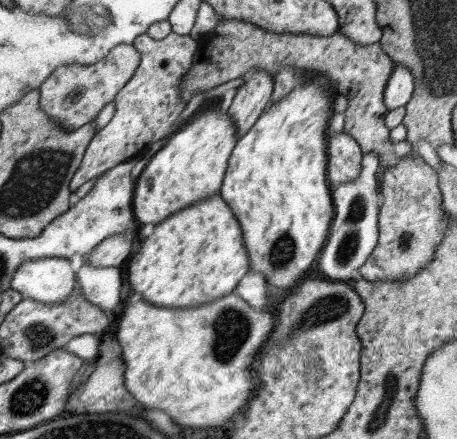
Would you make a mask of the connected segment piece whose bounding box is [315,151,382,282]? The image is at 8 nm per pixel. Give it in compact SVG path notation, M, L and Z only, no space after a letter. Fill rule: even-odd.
M374 151L363 154L360 176L354 182L332 186L332 202L334 202L334 218L328 231L328 240L316 258L316 272L328 281L353 282L361 276L360 270L368 261L380 235L378 213L380 213L381 193L376 174L381 168L380 155Z

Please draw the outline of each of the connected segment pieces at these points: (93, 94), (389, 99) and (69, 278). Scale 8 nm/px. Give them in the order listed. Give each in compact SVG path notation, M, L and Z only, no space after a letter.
M119 44L100 62L90 65L60 65L39 88L39 106L64 130L76 130L95 120L98 113L112 102L120 89L132 78L140 63L140 52L132 45Z
M394 63L392 74L390 74L384 90L384 104L387 110L404 108L410 102L414 90L415 82L412 72L406 66Z
M36 258L36 261L24 262L10 282L12 290L42 304L66 302L77 285L77 278L66 258Z

